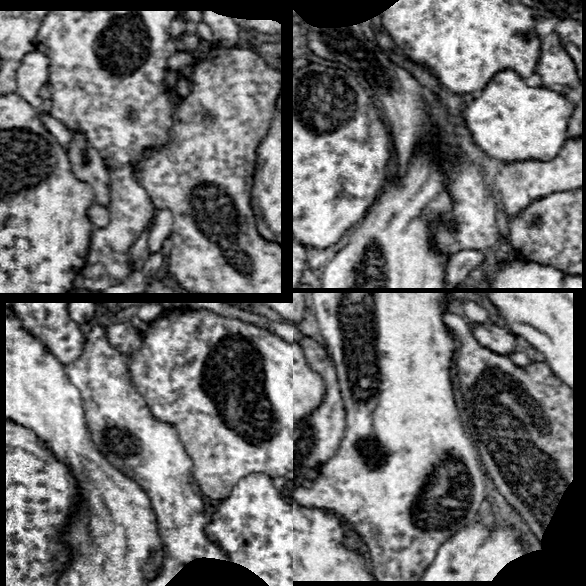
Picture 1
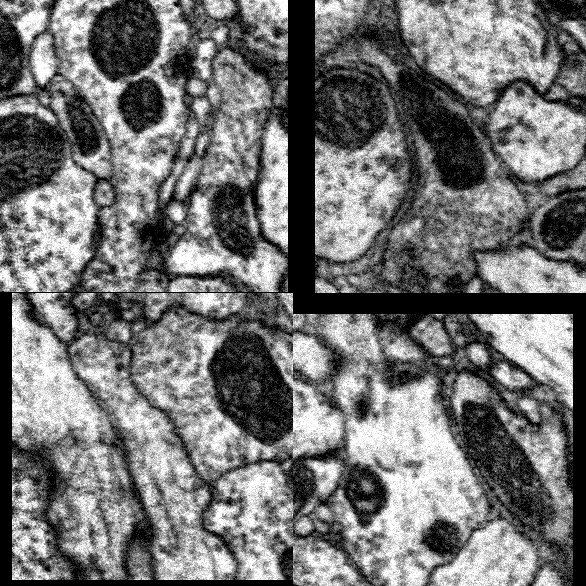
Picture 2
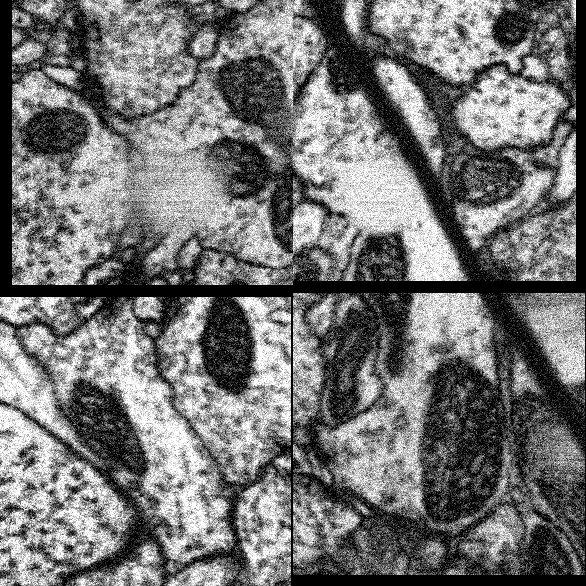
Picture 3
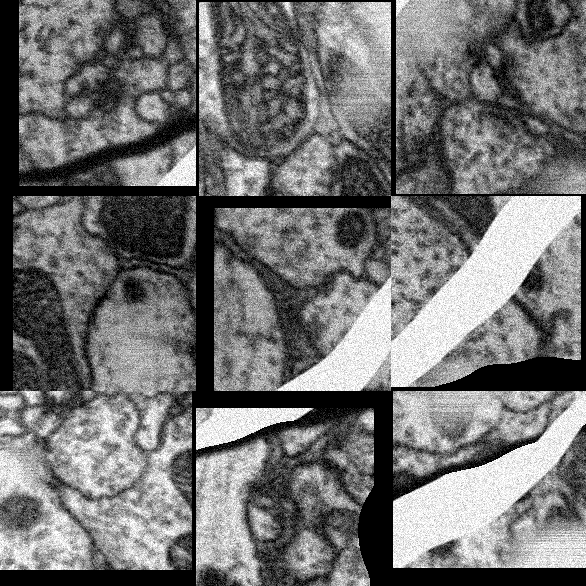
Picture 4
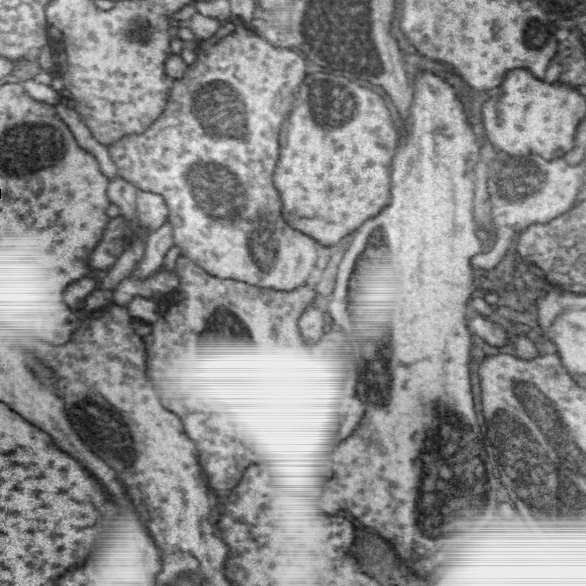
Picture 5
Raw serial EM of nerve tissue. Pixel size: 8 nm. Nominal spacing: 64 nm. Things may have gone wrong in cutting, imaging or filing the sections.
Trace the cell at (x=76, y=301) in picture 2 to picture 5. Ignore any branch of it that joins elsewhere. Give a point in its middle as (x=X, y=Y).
(x=75, y=296)

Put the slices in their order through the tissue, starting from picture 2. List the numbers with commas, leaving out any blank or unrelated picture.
2, 1, 5, 3, 4

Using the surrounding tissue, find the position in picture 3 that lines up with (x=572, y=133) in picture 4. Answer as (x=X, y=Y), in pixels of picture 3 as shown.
(x=371, y=503)

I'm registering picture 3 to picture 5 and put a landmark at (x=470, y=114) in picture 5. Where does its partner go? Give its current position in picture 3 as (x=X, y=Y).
(x=437, y=115)

